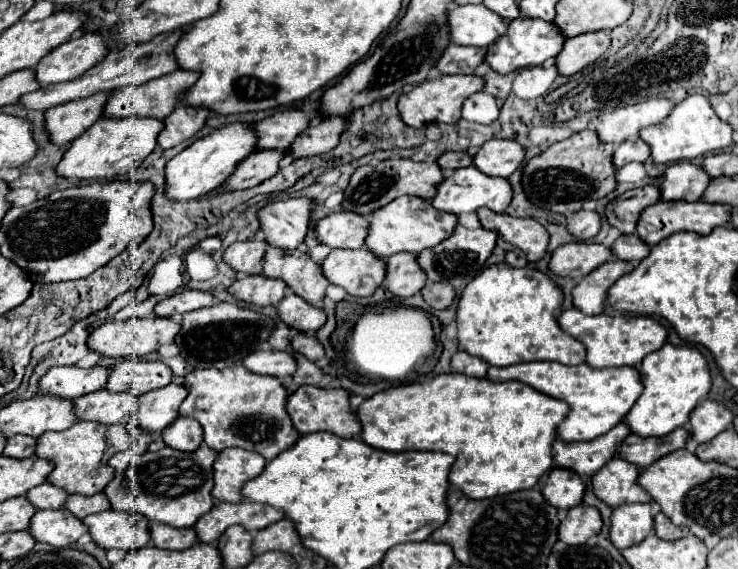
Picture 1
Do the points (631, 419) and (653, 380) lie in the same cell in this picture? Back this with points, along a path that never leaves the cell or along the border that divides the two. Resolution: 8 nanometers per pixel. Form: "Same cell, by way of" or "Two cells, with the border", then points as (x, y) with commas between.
Same cell, by way of (636, 418)

